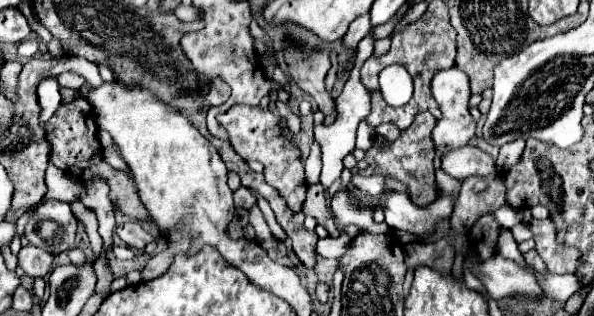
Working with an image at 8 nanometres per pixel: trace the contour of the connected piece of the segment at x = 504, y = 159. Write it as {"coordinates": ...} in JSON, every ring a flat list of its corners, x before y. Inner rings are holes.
{"coordinates":[[517,139,513,143,503,145,499,151,499,157,497,157,497,167,503,171,503,169,511,167,513,163,517,163,521,153,523,153,523,147,525,147,524,139]]}

